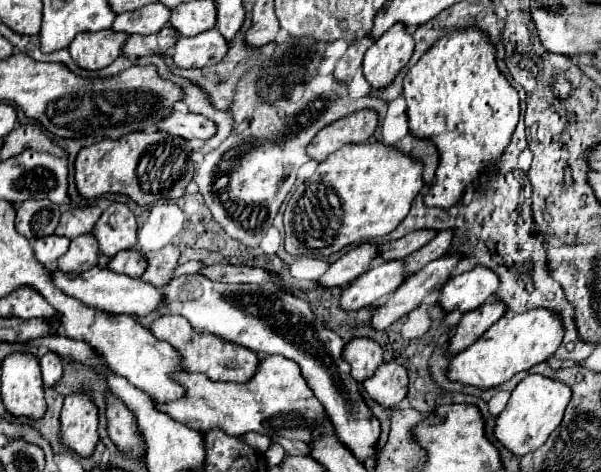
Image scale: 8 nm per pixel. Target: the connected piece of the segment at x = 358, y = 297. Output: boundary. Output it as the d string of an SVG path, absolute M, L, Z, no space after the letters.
M378 261L342 291L340 307L344 311L356 311L364 307L382 305L406 277L408 275L404 273L402 261Z

